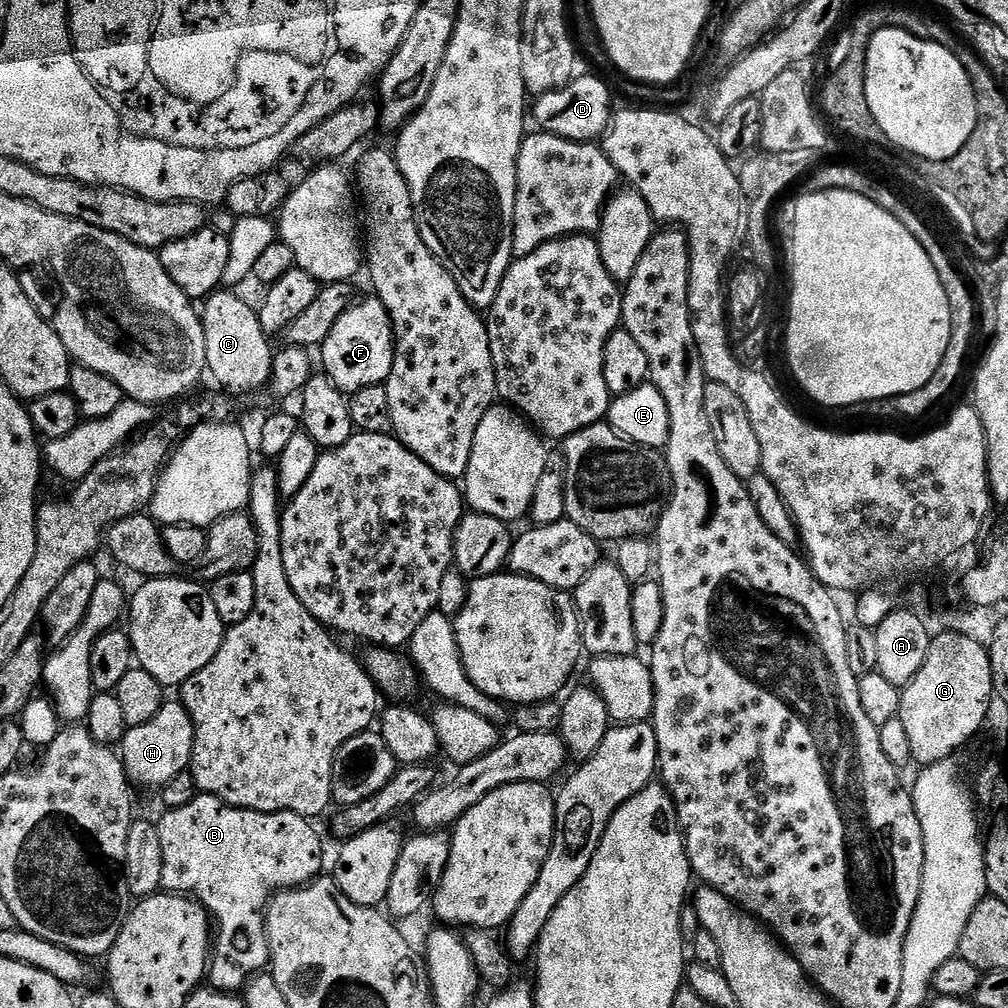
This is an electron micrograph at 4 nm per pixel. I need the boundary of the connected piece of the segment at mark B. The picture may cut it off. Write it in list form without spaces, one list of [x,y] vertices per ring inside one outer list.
[[[198,794],[194,802],[181,808],[169,808],[158,820],[162,842],[161,889],[168,894],[195,897],[214,921],[214,947],[206,976],[217,992],[236,994],[253,976],[269,967],[266,920],[262,913],[273,896],[312,883],[321,875],[324,844],[309,821],[293,812],[254,812],[251,808],[233,808],[217,796]]]

